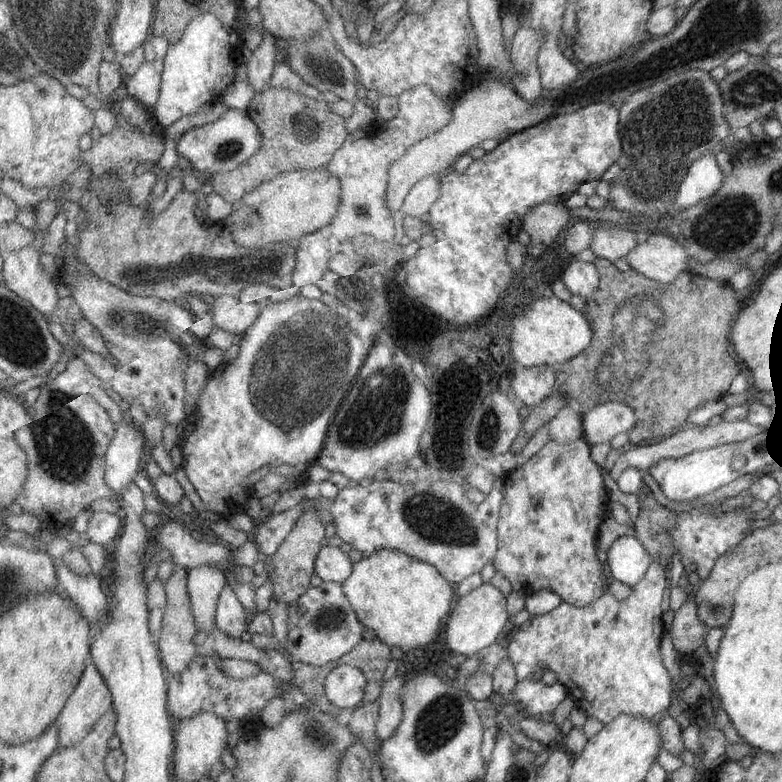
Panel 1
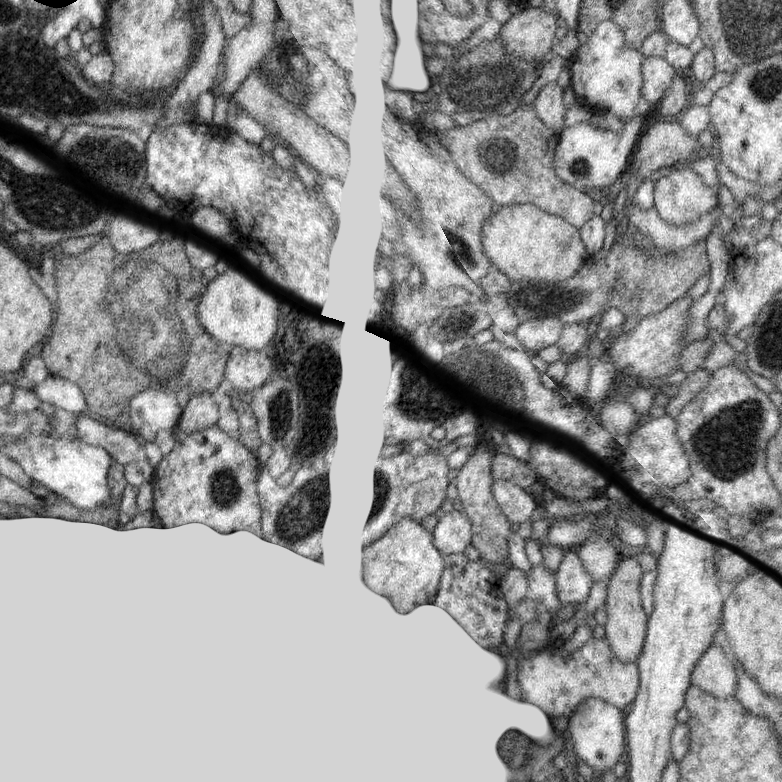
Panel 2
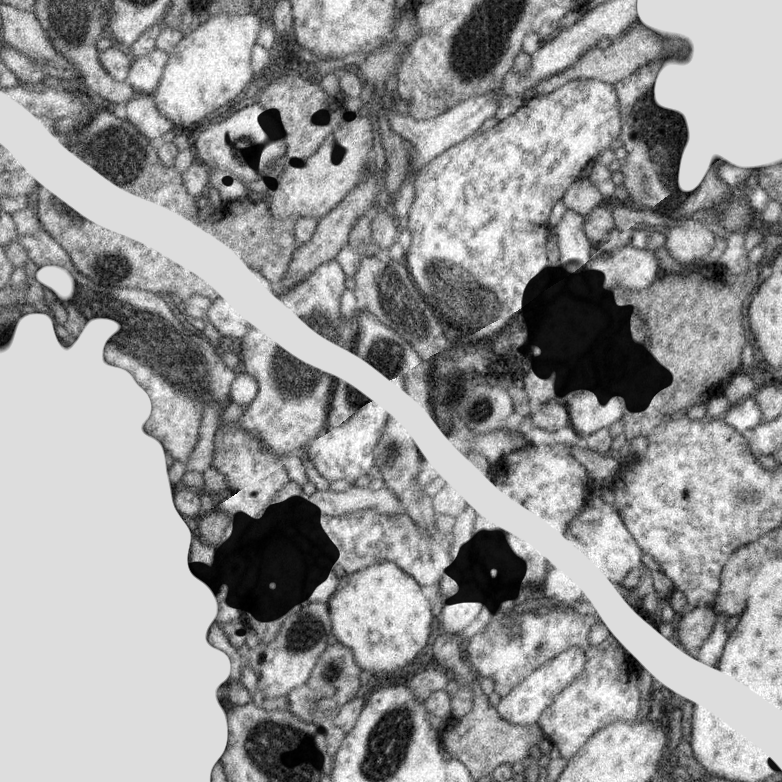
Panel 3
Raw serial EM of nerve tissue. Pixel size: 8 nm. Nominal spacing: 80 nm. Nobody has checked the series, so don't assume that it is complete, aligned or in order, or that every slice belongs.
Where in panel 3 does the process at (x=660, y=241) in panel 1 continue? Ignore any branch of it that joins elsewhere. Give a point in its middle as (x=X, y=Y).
(x=690, y=241)

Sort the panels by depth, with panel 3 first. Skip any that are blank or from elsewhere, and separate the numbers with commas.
3, 1, 2

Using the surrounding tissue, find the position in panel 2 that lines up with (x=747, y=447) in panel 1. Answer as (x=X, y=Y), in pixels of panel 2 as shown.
(x=18, y=435)

